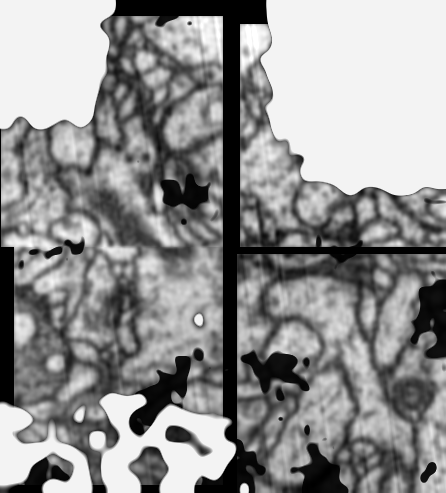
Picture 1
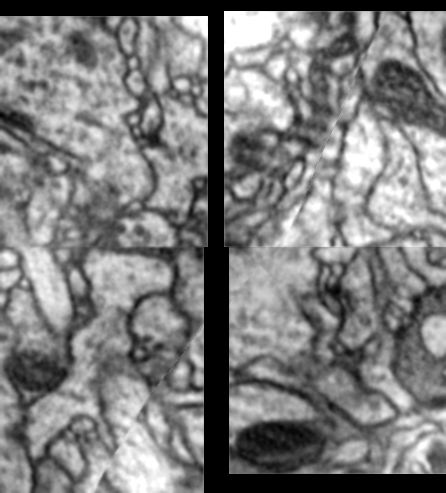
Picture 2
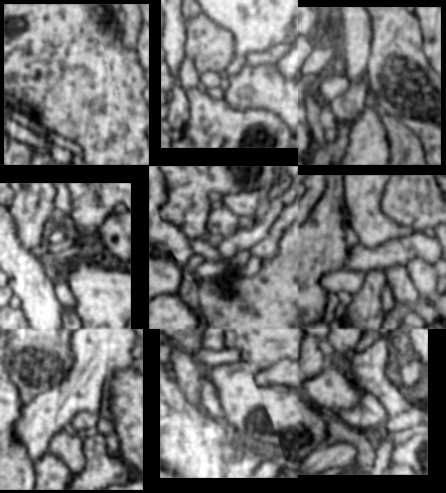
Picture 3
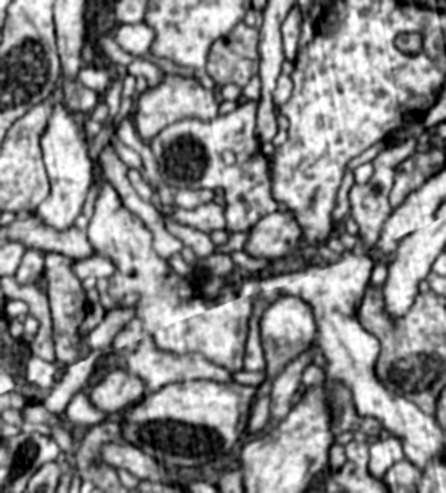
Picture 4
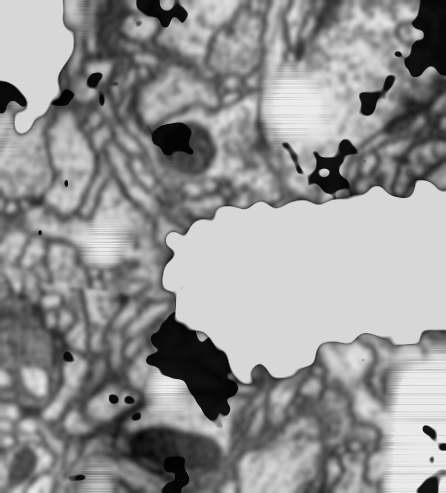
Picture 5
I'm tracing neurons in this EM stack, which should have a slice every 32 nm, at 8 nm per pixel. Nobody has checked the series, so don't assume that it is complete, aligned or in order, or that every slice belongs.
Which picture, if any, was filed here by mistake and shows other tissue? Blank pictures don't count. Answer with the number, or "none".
none

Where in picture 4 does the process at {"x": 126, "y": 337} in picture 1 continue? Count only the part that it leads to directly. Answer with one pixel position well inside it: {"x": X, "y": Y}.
{"x": 156, "y": 368}

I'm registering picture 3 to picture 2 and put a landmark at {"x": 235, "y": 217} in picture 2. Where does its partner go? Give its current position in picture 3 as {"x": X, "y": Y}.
{"x": 234, "y": 234}

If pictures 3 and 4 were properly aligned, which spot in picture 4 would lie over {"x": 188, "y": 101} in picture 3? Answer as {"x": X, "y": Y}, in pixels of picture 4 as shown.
{"x": 256, "y": 113}

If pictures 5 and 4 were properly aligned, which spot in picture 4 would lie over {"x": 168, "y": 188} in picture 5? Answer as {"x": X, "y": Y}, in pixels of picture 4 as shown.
{"x": 164, "y": 198}

